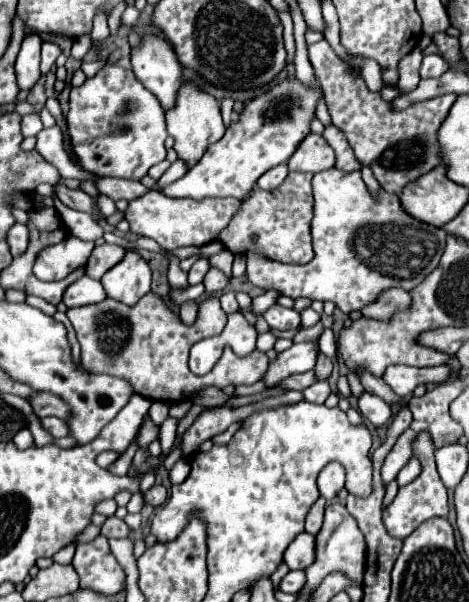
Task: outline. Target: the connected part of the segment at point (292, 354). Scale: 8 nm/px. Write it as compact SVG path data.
M300 342L292 348L278 354L278 360L270 362L270 368L266 376L262 378L268 388L276 386L282 378L296 374L296 372L308 372L316 364L316 356L320 354L318 342Z

